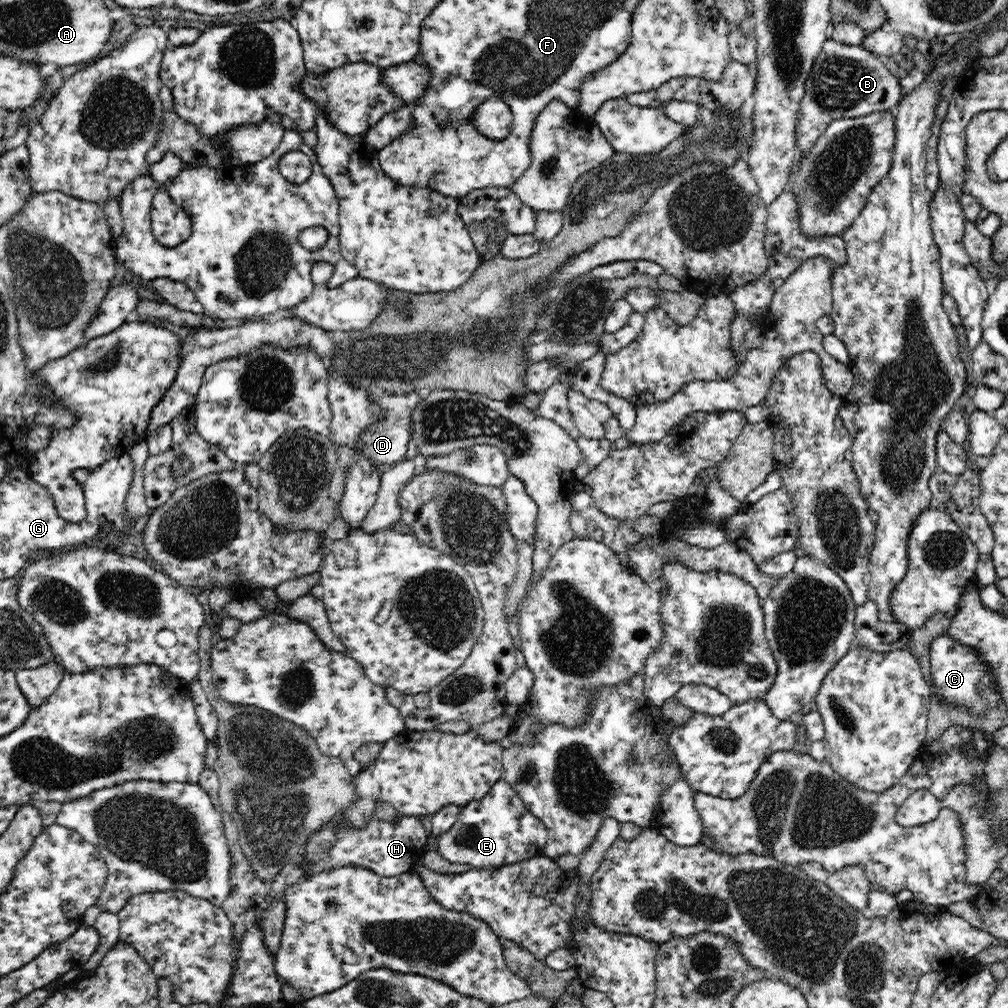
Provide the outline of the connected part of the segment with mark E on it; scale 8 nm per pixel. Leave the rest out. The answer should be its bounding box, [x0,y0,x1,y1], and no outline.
[436,778,547,869]

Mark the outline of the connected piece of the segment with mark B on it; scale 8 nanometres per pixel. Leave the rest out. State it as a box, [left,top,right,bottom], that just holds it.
[796,39,906,158]

